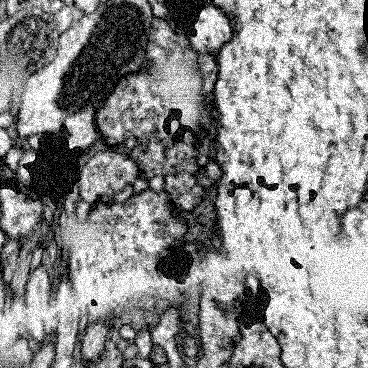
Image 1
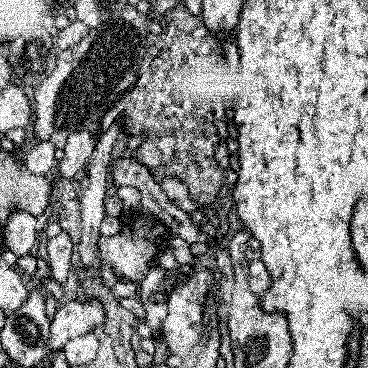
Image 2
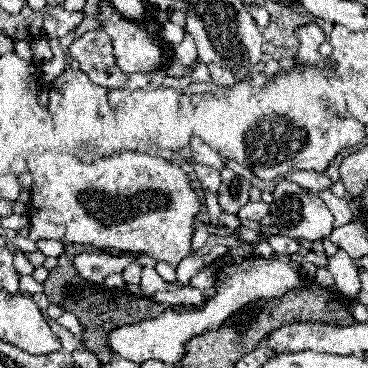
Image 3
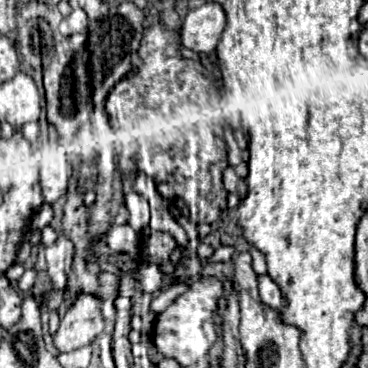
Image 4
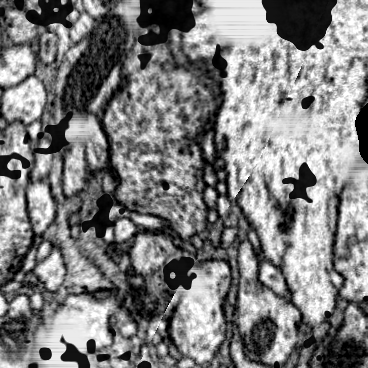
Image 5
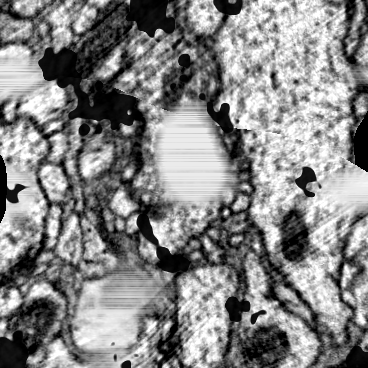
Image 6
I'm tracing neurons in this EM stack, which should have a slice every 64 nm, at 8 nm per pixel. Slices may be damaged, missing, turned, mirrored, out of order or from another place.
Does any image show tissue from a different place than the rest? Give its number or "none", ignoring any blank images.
3

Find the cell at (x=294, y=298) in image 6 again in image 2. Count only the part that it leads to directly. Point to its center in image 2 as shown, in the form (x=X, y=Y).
(x=259, y=278)

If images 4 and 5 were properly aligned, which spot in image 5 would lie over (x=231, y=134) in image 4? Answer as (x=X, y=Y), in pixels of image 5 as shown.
(x=205, y=153)

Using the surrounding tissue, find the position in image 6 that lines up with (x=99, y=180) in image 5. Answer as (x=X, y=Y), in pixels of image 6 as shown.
(x=124, y=161)

